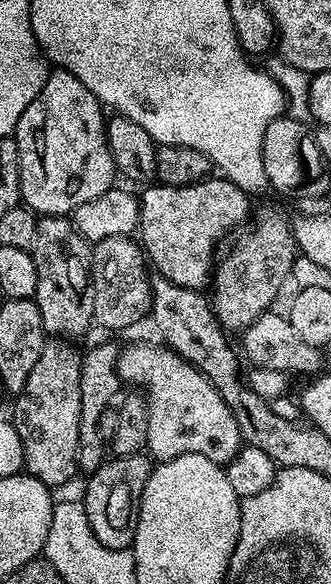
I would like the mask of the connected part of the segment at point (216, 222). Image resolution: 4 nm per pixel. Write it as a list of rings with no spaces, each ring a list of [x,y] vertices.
[[[210,175],[190,185],[150,184],[140,190],[140,242],[152,268],[186,291],[201,291],[210,284],[213,252],[229,232],[246,224],[250,194],[221,175]]]

